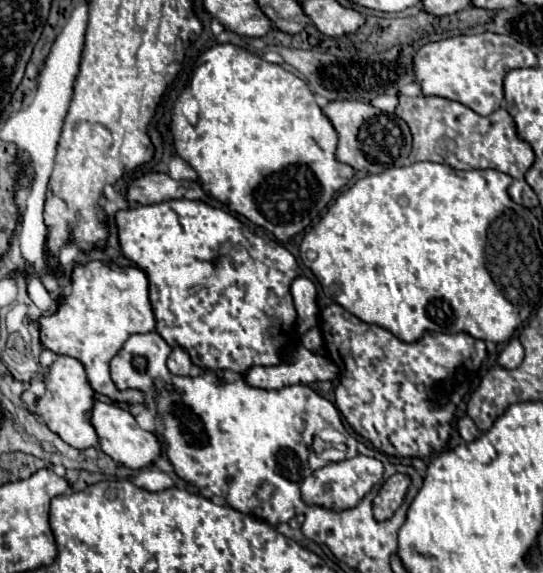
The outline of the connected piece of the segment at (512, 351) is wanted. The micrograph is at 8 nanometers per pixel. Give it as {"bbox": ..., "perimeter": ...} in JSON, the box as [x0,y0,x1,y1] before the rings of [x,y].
{"bbox":[499,343,523,369],"perimeter":[[[507,343],[507,347],[501,351],[499,355],[499,365],[507,367],[507,369],[515,369],[519,367],[519,363],[523,361],[523,347],[521,343]]]}

